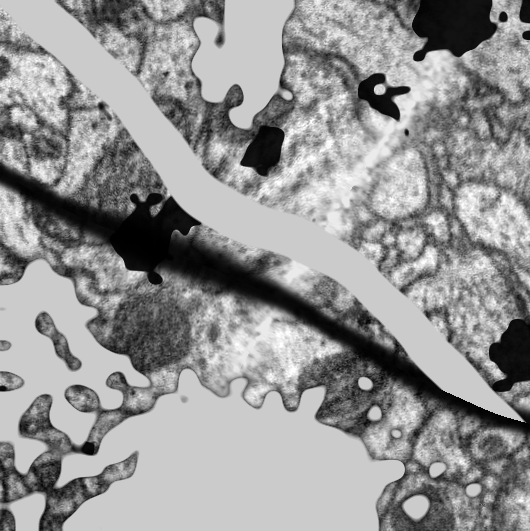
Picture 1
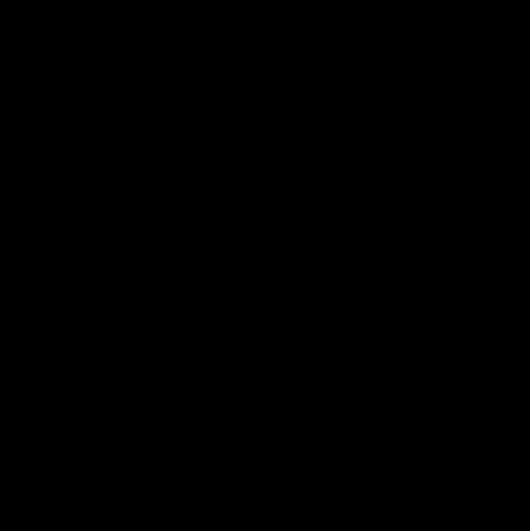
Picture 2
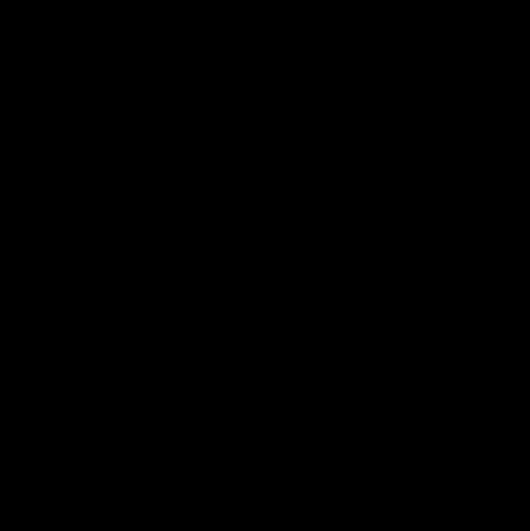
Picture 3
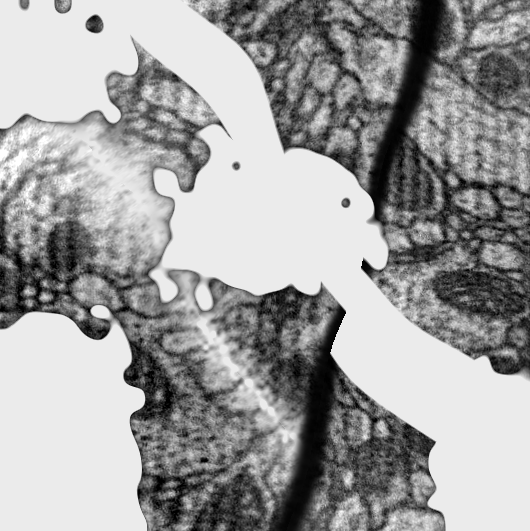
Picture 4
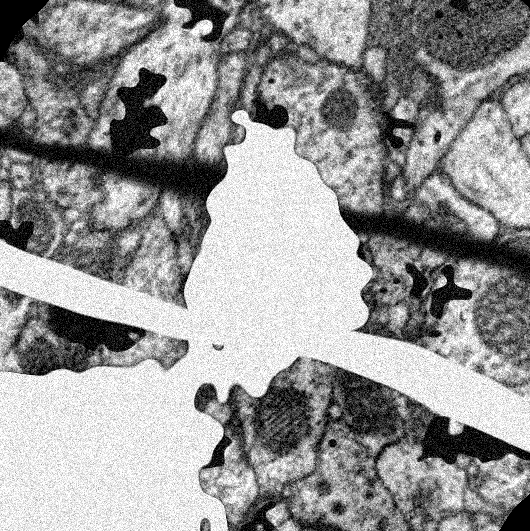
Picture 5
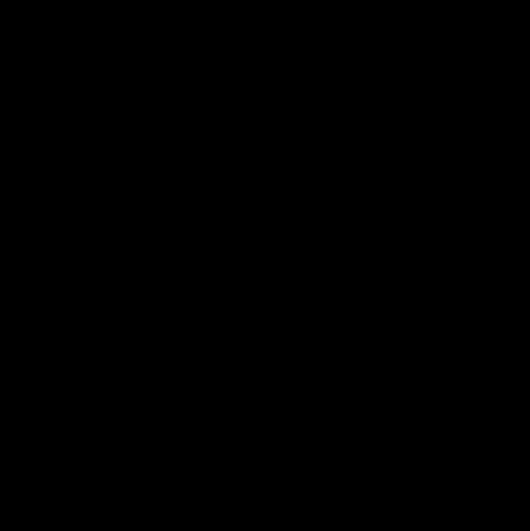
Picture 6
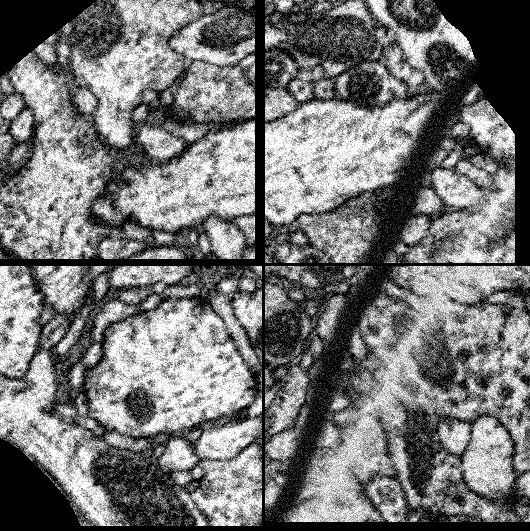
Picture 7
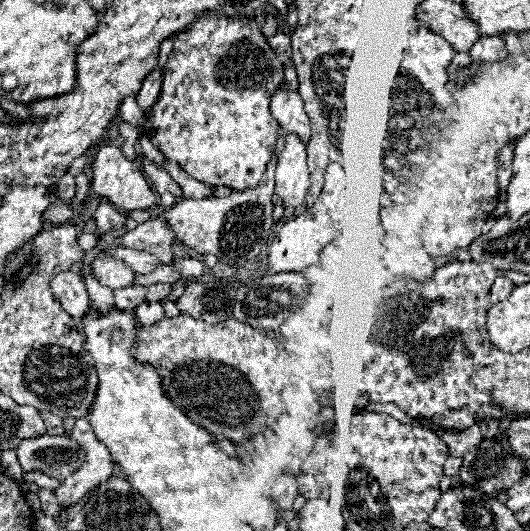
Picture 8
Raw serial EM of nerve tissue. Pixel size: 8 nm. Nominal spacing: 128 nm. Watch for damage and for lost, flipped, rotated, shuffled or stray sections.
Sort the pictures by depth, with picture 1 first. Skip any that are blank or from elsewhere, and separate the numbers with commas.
1, 8, 4, 7, 5

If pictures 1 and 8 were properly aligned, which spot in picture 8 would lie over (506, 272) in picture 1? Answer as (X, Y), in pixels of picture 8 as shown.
(13, 256)

